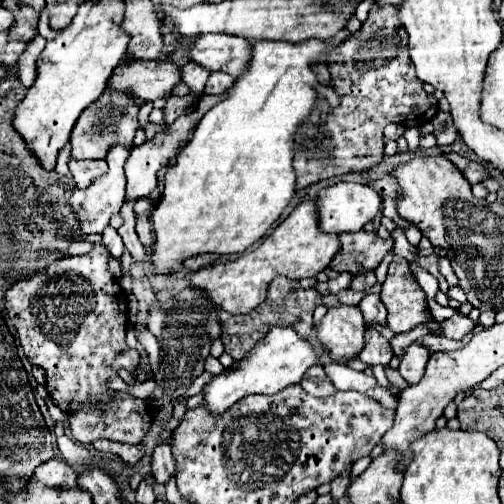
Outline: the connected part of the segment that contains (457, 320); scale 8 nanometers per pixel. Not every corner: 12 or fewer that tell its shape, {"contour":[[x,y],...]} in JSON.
{"contour":[[464,314],[438,322],[444,338],[462,340],[476,324]]}

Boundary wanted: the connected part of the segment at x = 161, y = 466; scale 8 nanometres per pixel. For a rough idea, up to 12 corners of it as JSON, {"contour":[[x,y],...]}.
{"contour":[[156,438],[152,474],[166,484],[174,476],[170,444]]}

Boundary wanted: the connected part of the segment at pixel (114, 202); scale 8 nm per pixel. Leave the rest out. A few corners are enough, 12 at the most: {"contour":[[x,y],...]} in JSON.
{"contour":[[114,144],[108,172],[76,188],[70,204],[84,234],[102,232],[126,198],[132,146]]}

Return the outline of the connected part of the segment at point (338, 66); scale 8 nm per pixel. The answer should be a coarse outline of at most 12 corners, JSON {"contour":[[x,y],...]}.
{"contour":[[398,6],[328,56],[338,108],[296,136],[298,190],[384,156],[438,112]]}

